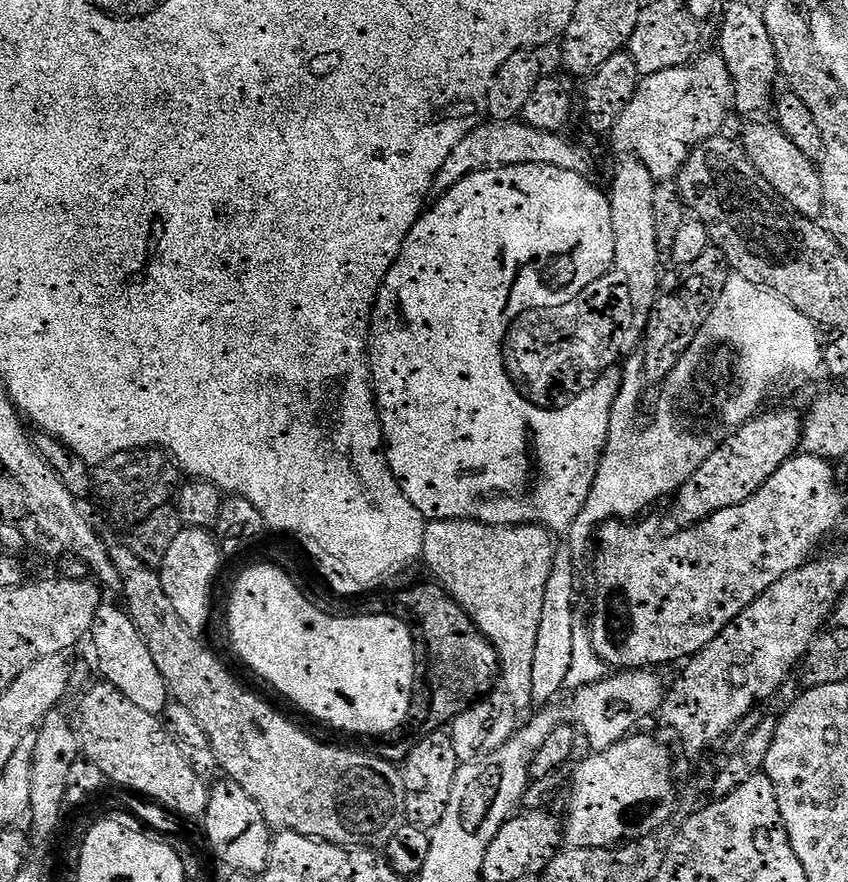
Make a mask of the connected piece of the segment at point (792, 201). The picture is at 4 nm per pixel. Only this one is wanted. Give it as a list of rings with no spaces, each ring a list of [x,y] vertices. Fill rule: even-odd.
[[[775,123],[752,124],[744,132],[743,155],[747,156],[750,167],[758,170],[766,182],[774,186],[774,190],[805,220],[819,221],[824,215],[822,202],[822,178],[820,169]]]

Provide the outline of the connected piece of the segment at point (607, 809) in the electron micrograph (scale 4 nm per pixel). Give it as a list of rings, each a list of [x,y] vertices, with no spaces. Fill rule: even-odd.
[[[633,734],[627,736],[624,740],[619,740],[614,746],[610,746],[606,750],[589,755],[589,760],[584,760],[572,772],[572,793],[568,796],[568,817],[563,817],[562,832],[566,837],[567,843],[574,848],[610,848],[619,845],[622,841],[627,839],[627,832],[624,831],[623,825],[620,824],[620,812],[631,804],[639,804],[640,800],[650,800],[652,797],[661,796],[664,793],[664,784],[668,780],[668,759],[669,749],[659,744],[652,736],[640,736],[641,734]]]

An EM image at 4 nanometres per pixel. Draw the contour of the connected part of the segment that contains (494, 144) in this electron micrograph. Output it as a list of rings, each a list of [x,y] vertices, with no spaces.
[[[522,120],[484,122],[477,125],[455,146],[444,166],[437,172],[435,185],[440,188],[441,193],[445,193],[471,173],[506,168],[510,165],[550,165],[570,170],[579,176],[588,176],[592,174],[594,160],[586,147],[568,140],[563,133],[538,130]]]

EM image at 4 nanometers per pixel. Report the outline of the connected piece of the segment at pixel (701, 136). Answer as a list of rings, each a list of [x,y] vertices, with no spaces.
[[[719,54],[702,56],[680,68],[643,77],[630,106],[622,110],[622,118],[610,133],[613,150],[635,157],[658,182],[675,181],[675,176],[685,171],[692,151],[718,135],[728,120],[728,111],[733,111],[735,90],[726,62]]]

